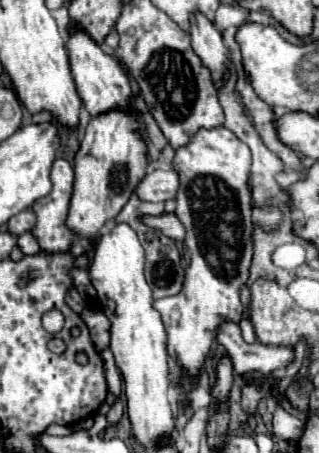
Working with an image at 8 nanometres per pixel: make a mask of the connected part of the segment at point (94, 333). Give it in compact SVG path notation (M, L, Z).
M86 310L82 314L82 318L84 318L84 323L88 324L91 340L96 350L101 352L108 348L111 323L108 317L102 314L102 310L100 310L100 314L98 314L98 310Z

